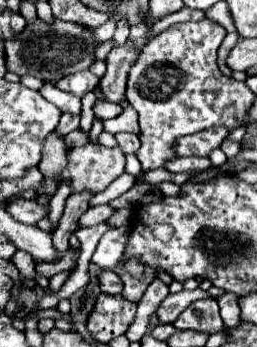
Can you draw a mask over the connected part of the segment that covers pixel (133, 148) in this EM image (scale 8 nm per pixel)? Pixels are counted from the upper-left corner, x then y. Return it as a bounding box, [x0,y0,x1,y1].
[115,134,139,154]

